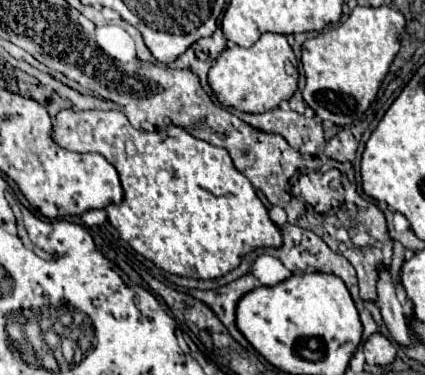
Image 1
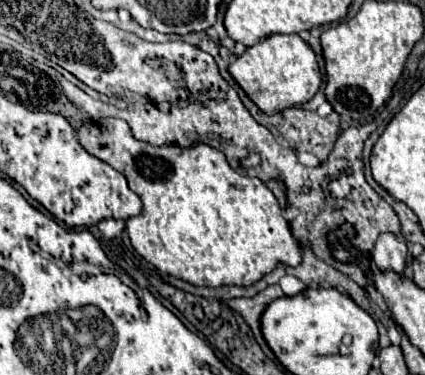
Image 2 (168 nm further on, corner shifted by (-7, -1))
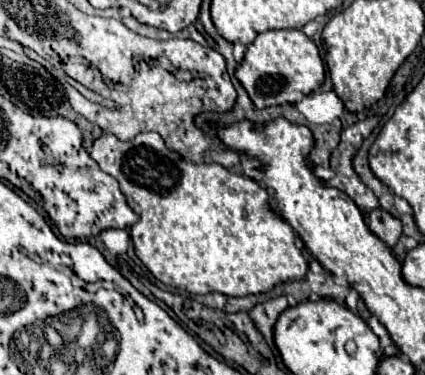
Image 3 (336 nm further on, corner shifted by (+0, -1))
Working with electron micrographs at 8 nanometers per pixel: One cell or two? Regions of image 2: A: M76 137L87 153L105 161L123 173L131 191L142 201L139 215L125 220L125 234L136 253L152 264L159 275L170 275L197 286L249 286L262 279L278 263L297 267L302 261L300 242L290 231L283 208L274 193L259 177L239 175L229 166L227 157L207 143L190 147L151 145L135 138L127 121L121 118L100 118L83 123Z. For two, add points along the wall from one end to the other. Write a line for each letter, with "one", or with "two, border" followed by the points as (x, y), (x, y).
A: one

